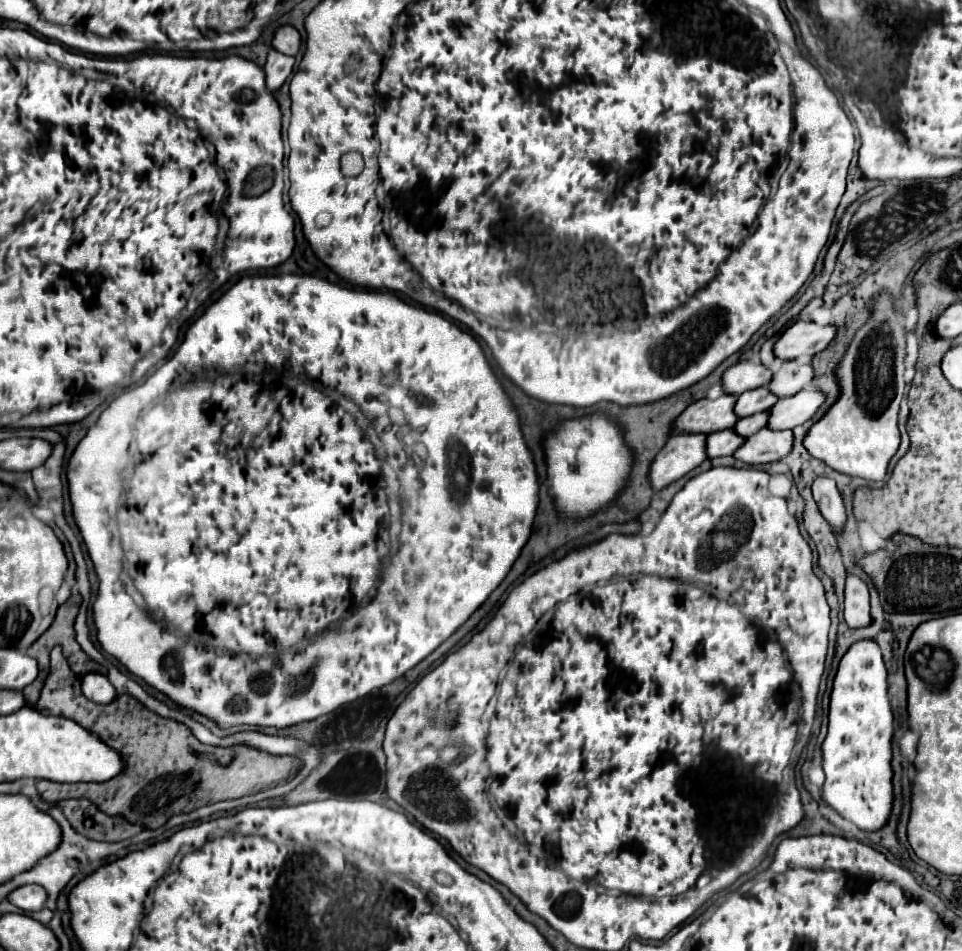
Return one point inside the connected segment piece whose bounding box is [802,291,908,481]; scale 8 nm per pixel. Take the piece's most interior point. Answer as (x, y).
(858, 435)

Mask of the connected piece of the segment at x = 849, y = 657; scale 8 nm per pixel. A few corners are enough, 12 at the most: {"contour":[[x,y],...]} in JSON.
{"contour":[[880,647],[842,657],[822,745],[824,801],[862,831],[892,809]]}

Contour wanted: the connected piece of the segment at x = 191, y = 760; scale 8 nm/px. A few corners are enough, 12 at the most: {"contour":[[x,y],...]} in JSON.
{"contour":[[50,653],[36,709],[118,751],[106,783],[38,781],[146,829],[290,781],[294,757],[246,745],[226,765],[130,695],[100,705]]}

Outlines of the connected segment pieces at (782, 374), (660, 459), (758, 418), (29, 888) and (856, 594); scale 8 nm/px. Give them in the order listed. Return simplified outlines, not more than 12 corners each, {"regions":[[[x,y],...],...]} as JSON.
{"regions":[[[808,359],[782,363],[768,389],[790,397],[812,383]],[[672,435],[648,471],[660,491],[696,469],[706,435]],[[768,413],[738,419],[732,429],[740,437],[750,437],[764,427]],[[22,885],[8,901],[22,911],[40,911],[46,893],[40,885]],[[848,575],[844,619],[870,625],[870,595],[862,579]]]}

